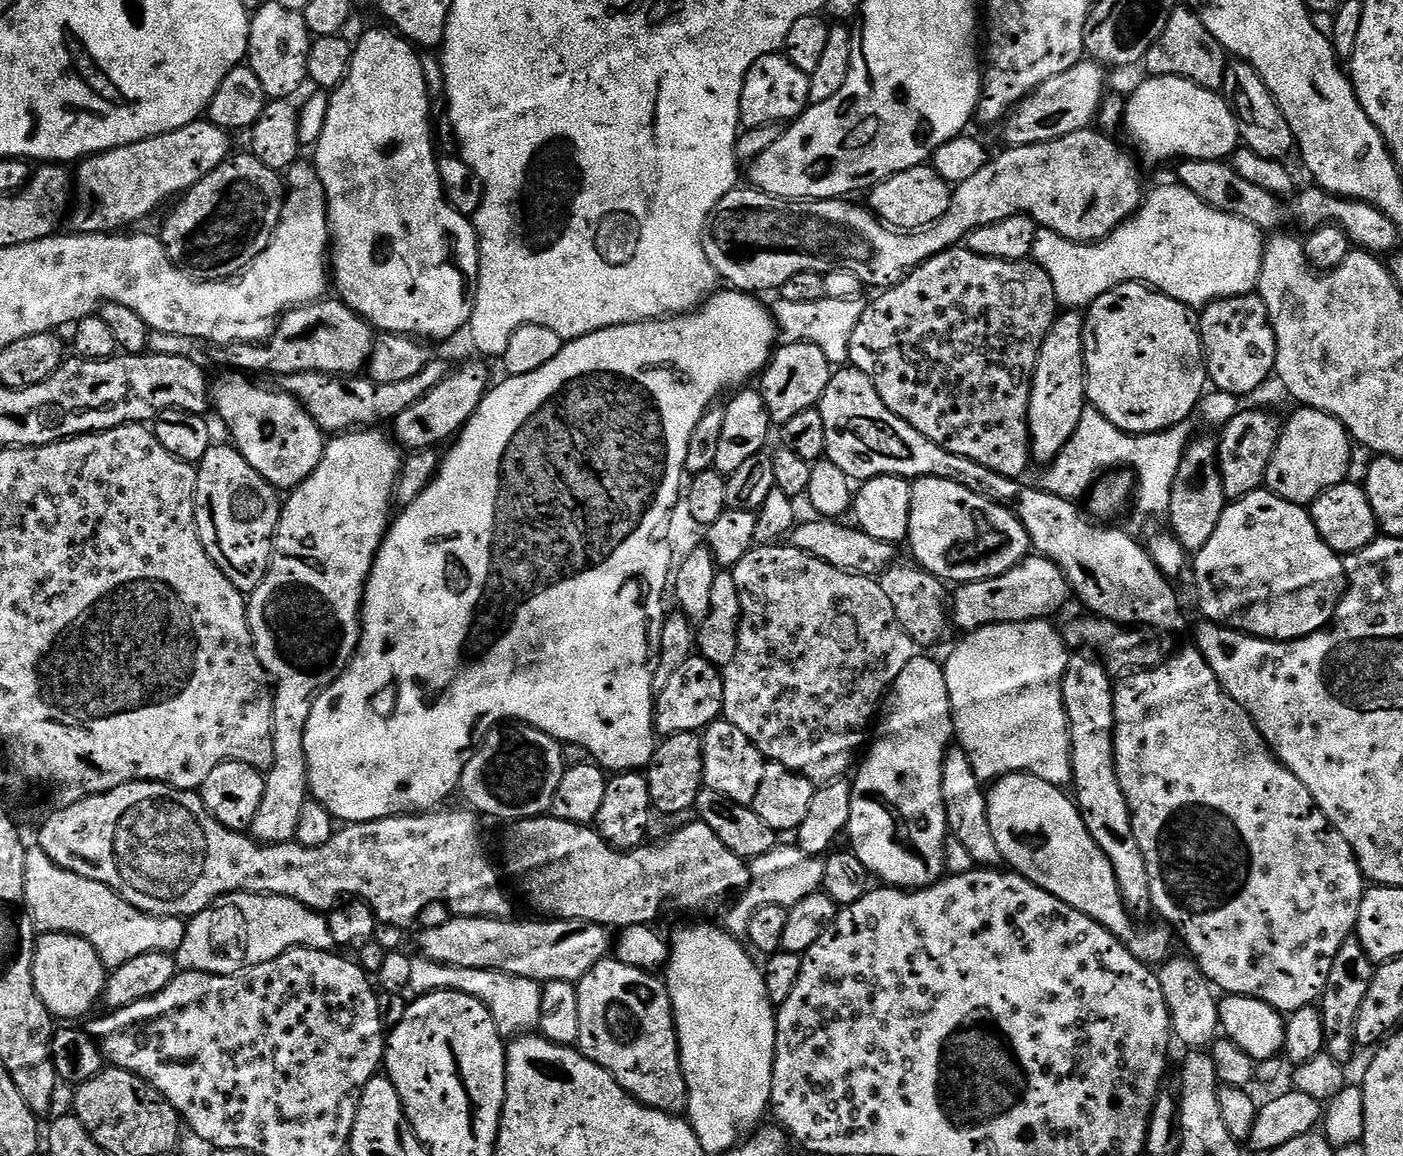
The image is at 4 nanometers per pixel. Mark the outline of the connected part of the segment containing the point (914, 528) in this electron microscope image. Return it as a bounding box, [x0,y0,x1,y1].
[906,476,1029,586]

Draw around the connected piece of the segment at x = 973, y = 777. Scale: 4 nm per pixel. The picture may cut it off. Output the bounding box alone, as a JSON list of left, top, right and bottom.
[942,746,1001,868]

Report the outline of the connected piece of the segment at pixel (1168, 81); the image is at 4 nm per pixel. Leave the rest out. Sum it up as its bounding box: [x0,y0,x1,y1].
[1122,76,1241,160]

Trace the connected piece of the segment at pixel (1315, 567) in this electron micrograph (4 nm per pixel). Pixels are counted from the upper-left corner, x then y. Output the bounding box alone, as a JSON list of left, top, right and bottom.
[1195,490,1346,640]

